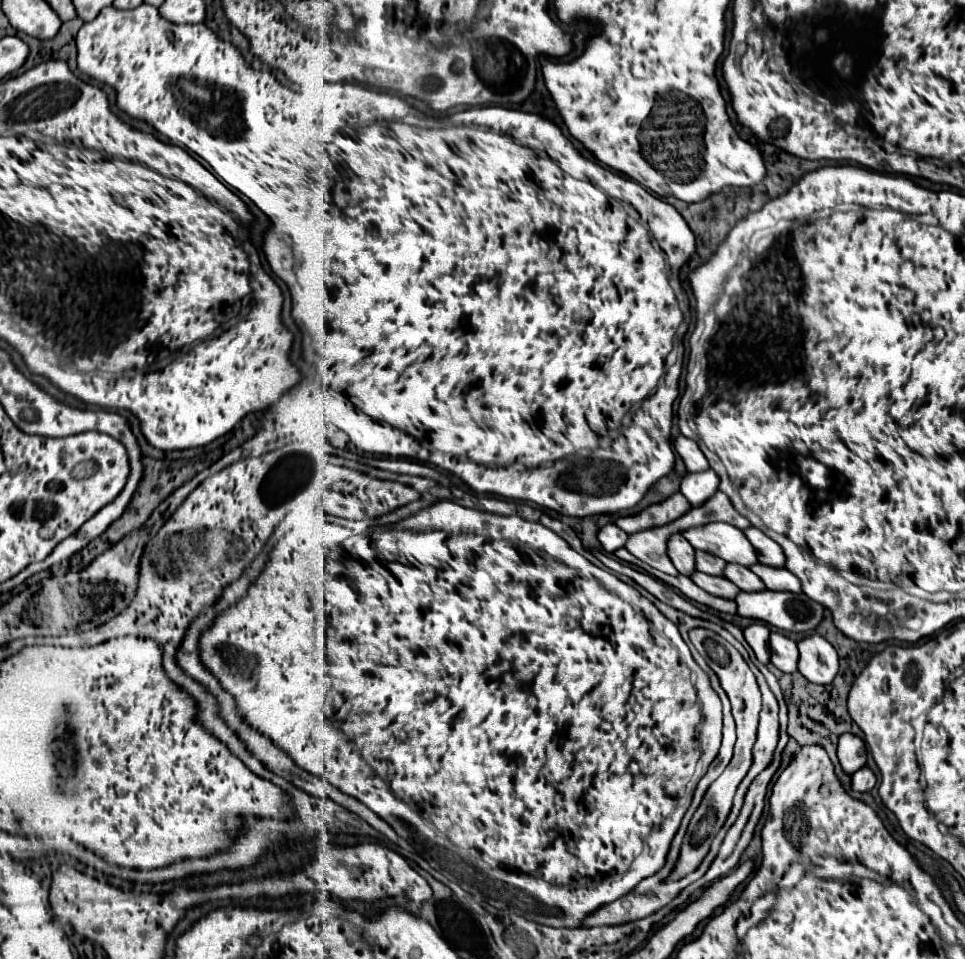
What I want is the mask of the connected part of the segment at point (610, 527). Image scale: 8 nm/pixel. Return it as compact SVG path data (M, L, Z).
M608 523L598 531L598 541L602 543L604 551L608 551L608 553L614 553L616 549L624 547L626 539L628 539L628 535L622 529L618 529L614 523Z

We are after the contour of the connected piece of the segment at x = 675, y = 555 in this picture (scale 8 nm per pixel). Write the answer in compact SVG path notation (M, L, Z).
M674 533L670 539L668 539L668 555L674 563L674 567L682 573L682 575L692 575L696 571L694 567L694 547L680 535L680 533Z

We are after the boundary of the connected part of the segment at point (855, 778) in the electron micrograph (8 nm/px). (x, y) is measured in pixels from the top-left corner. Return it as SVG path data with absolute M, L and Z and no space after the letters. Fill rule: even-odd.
M862 767L862 769L858 769L858 771L852 775L852 791L866 793L866 791L870 791L874 785L876 785L876 777L874 777L874 773L872 773L868 767Z

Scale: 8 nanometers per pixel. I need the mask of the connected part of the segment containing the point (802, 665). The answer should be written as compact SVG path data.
M822 635L798 641L798 671L816 685L828 685L838 673L838 653Z

